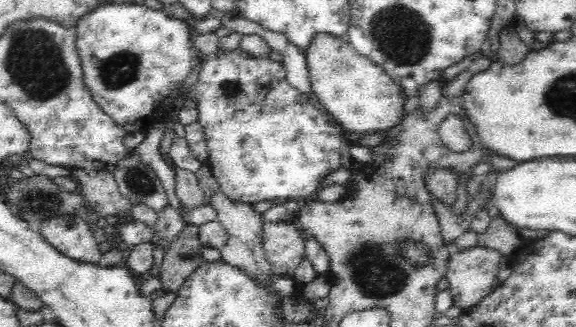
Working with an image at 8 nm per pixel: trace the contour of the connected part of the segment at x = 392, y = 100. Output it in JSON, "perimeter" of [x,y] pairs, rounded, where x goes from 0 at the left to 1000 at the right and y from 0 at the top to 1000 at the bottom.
{"perimeter":[[[547,101],[528,159],[542,297],[547,297],[559,321],[559,336],[573,346],[599,401],[653,407],[681,394],[698,370],[705,303],[696,287],[696,266],[642,177],[618,162],[601,116]]]}

